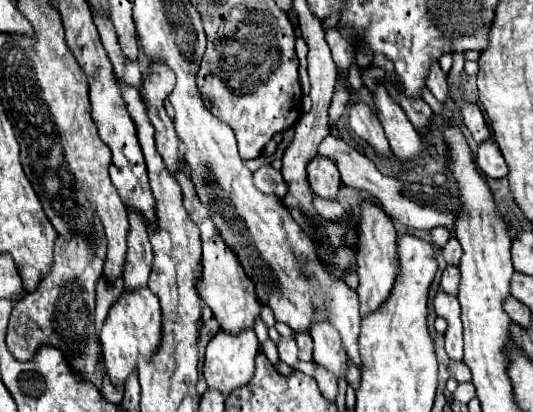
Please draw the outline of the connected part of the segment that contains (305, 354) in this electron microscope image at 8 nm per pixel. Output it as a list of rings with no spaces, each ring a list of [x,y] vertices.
[[[298,333],[296,343],[298,343],[298,349],[300,349],[300,353],[298,353],[300,361],[312,361],[312,345],[314,345],[312,337],[306,335],[306,333]]]

